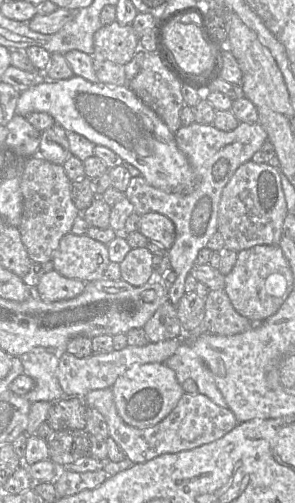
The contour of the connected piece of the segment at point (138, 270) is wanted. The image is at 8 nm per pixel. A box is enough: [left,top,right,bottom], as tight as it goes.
[120,248,153,287]

